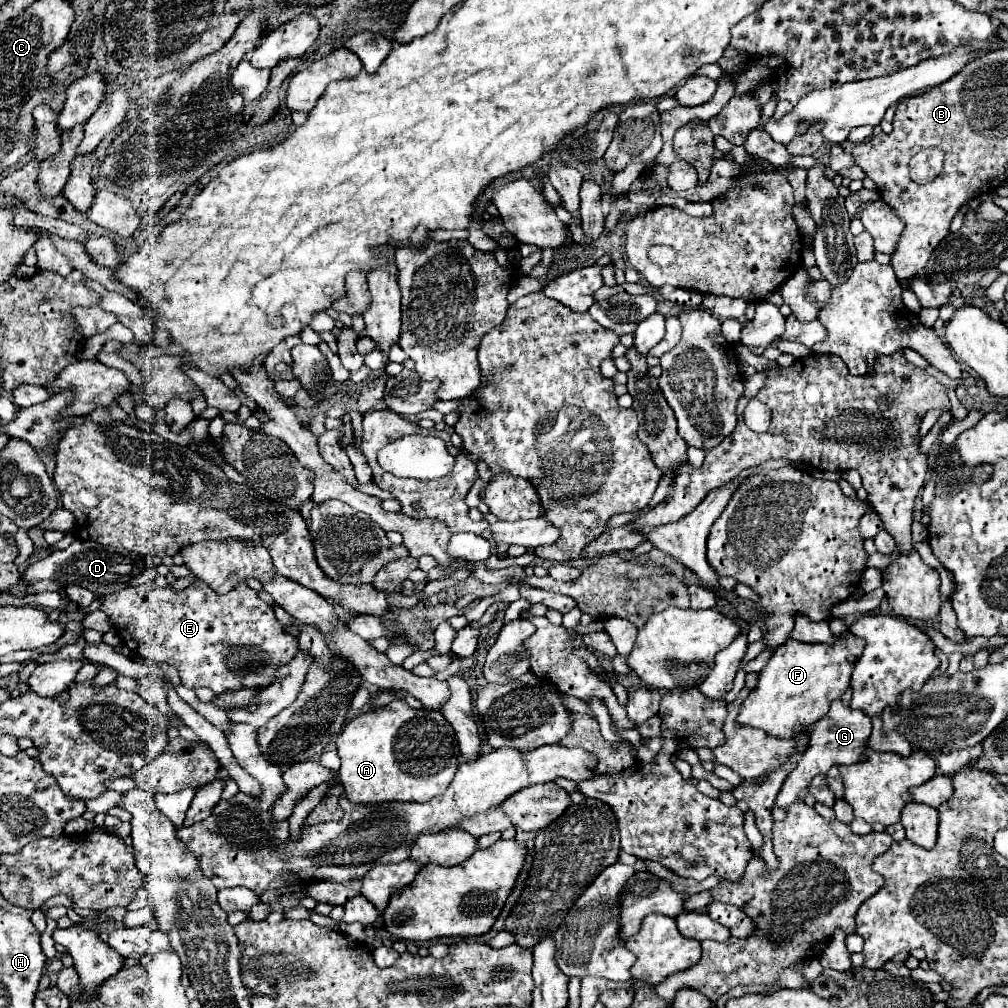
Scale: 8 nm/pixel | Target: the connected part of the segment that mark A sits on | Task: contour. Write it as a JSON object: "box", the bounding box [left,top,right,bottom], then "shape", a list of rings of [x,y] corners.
{"box":[337,699,459,803],"shape":[[[403,699],[345,725],[337,739],[337,753],[341,757],[339,781],[353,803],[425,803],[443,795],[459,767],[459,745],[447,719],[439,711],[411,709]]]}

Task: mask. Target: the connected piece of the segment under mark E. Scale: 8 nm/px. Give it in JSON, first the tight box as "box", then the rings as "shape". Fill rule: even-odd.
{"box":[99,579,297,695],"shape":[[[201,579],[181,591],[175,591],[171,585],[157,587],[151,581],[139,587],[125,587],[115,595],[105,595],[99,609],[107,613],[115,629],[119,627],[119,637],[131,653],[175,667],[181,677],[181,685],[189,689],[207,687],[217,695],[239,689],[263,689],[275,683],[277,667],[287,665],[297,653],[297,637],[283,631],[281,623],[273,613],[273,607],[261,601],[247,583],[239,583],[235,591],[231,591],[231,595],[215,595],[215,591],[211,591],[211,587],[207,587],[207,583],[203,583]],[[137,603],[143,603],[143,611],[137,611]]]}

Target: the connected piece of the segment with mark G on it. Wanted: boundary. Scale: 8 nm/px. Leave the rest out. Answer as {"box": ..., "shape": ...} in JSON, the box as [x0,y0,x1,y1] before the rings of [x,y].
{"box":[775,691,871,807],"shape":[[[847,691],[839,699],[835,699],[831,703],[829,713],[815,723],[815,727],[811,729],[811,735],[809,735],[807,749],[803,751],[803,757],[797,761],[795,769],[785,779],[783,789],[777,795],[775,805],[785,807],[787,803],[793,803],[793,799],[805,797],[811,779],[819,773],[829,771],[833,765],[851,765],[851,763],[865,761],[865,757],[867,757],[865,747],[867,747],[867,741],[871,737],[871,717],[867,717],[863,711],[851,709],[849,701],[851,701],[851,693]]]}

